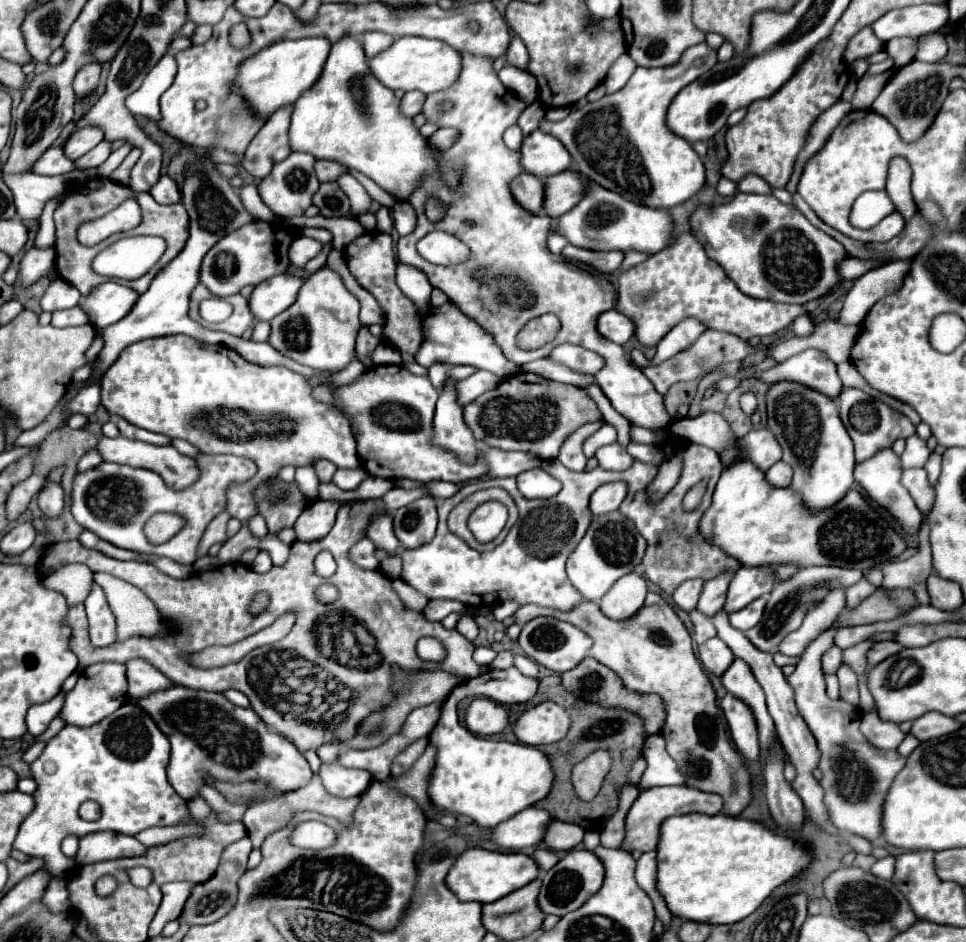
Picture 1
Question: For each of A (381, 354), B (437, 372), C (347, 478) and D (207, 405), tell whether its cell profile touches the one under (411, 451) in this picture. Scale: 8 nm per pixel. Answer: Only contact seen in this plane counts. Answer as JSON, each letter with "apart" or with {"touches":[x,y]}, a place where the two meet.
{"A":{"touches":[387,364]},"B":{"touches":[432,384]},"C":{"touches":[365,470]},"D":{"touches":[347,419]}}

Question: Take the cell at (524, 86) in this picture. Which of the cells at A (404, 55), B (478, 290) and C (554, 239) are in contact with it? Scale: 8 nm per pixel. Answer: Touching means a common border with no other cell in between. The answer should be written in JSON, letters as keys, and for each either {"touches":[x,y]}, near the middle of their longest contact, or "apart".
{"A":"apart","B":{"touches":[511,90]},"C":"apart"}

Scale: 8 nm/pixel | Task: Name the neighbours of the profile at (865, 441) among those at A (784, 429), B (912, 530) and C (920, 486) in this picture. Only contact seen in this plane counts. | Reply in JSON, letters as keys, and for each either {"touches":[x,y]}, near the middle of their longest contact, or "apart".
{"A":{"touches":[847,431]},"B":{"touches":[874,455]},"C":"apart"}

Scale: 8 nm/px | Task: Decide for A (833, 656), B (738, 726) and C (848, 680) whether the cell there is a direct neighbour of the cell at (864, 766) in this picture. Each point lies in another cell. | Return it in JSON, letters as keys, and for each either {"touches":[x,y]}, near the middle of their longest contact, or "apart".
{"A":{"touches":[820,660]},"B":"apart","C":{"touches":[847,702]}}

